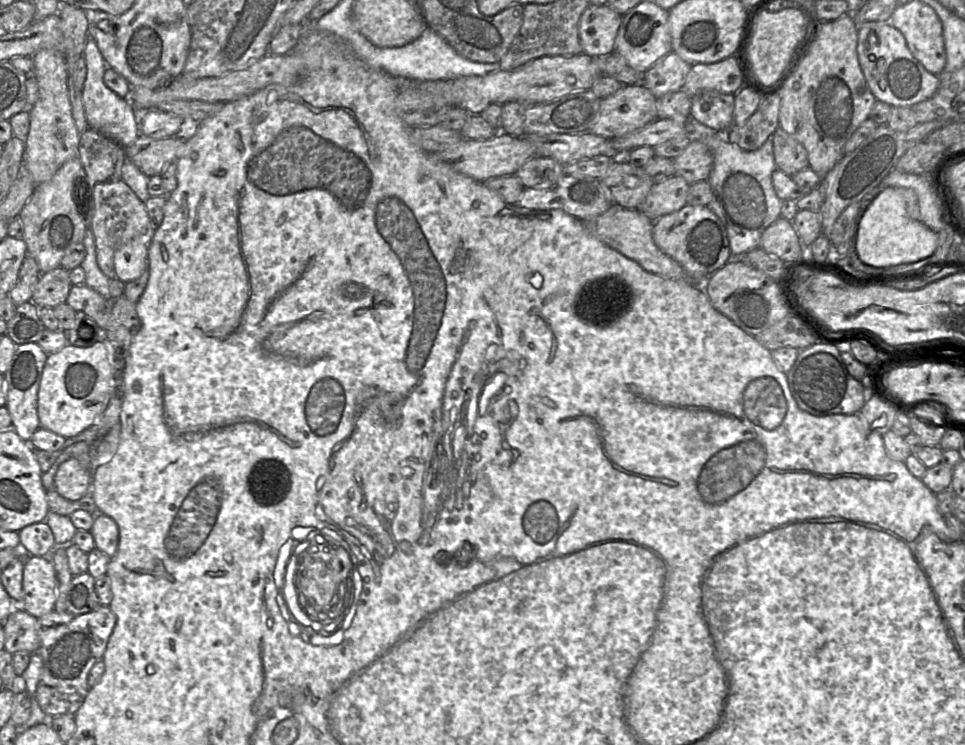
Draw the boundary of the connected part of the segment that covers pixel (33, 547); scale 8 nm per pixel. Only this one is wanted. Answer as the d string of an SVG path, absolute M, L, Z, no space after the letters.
M46 521L25 526L18 533L20 549L26 555L50 557L56 547L53 532Z

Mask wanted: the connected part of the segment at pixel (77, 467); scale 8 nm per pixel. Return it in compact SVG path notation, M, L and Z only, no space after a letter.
M75 458L64 461L54 477L58 494L72 501L79 500L86 494L90 482L90 471Z

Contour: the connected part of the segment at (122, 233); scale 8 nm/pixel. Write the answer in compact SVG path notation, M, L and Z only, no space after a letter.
M122 180L98 183L90 190L91 217L88 226L94 234L96 260L100 270L109 279L117 279L114 255L127 242L138 237L149 237L149 216L145 203Z

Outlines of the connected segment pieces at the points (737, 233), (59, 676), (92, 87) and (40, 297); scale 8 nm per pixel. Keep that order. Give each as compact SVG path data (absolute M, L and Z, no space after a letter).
M695 120L687 122L687 135L692 140L702 141L713 154L713 167L708 177L712 191L712 199L707 205L723 223L731 254L746 254L752 249L760 247L760 238L764 230L781 217L782 200L777 196L772 184L772 173L777 169L773 153L772 136L755 151L745 151L739 146L730 143L724 133L714 131Z
M109 606L99 607L89 613L75 615L69 612L57 612L52 610L48 614L38 618L40 647L35 652L42 659L40 678L36 689L36 700L44 713L48 716L73 714L83 704L88 691L88 675L93 665L104 656L108 640L115 627L116 617Z
M91 37L87 39L84 58L87 66L87 76L82 89L82 98L89 127L126 148L136 141L139 136L135 107L129 98L120 97L104 83L107 65L96 41Z
M62 267L41 274L31 301L38 307L54 308L67 301L72 287L70 272Z

